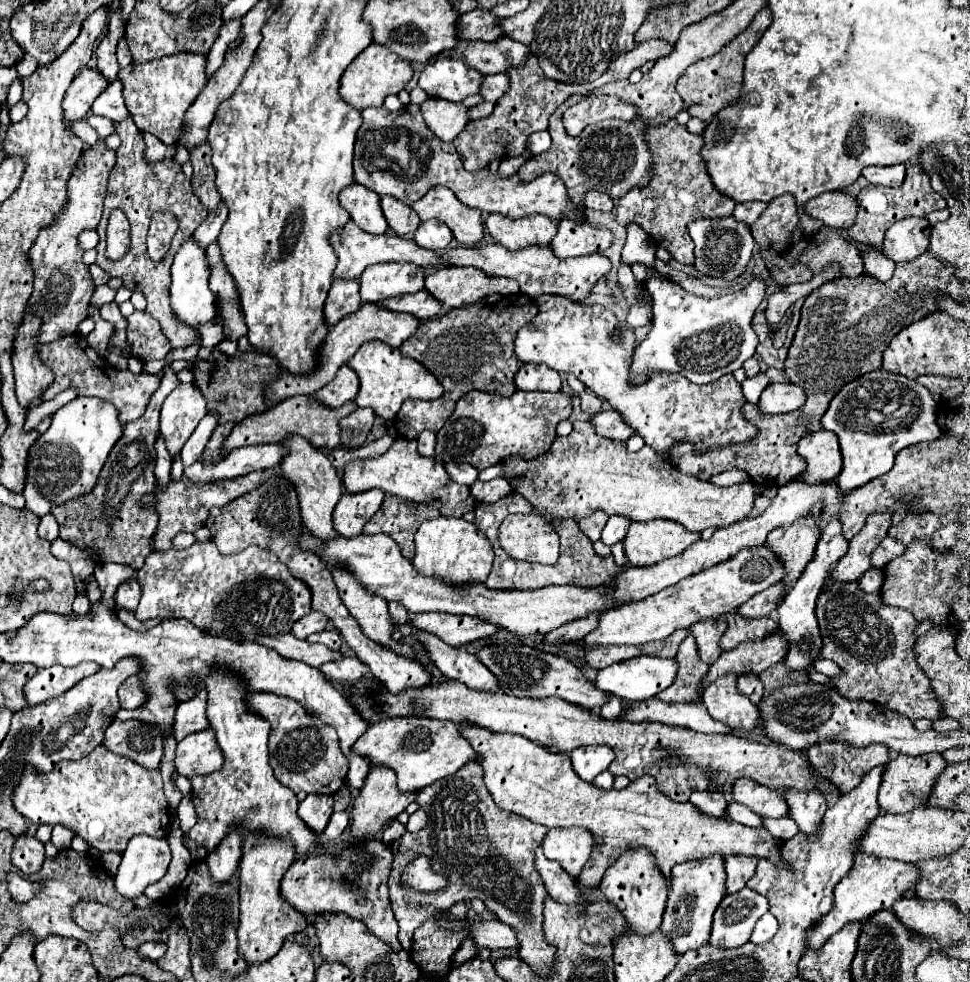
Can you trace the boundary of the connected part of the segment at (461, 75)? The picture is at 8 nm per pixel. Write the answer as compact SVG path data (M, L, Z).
M436 59L420 73L418 87L424 89L428 97L460 103L468 95L478 93L482 79L482 73L472 73L472 69L460 59Z

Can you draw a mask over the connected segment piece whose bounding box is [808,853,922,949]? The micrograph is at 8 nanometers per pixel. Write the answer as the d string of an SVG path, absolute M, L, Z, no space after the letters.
M856 853L854 867L848 871L848 875L838 883L834 889L834 907L830 913L810 931L808 935L808 949L820 949L824 941L838 929L842 929L846 923L852 921L866 921L870 915L892 909L892 905L902 899L904 895L912 893L918 885L918 879L922 879L916 863L902 863L896 859L874 859L874 855L862 855Z

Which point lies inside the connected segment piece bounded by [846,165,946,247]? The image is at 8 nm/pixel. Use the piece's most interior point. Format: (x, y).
(879, 207)

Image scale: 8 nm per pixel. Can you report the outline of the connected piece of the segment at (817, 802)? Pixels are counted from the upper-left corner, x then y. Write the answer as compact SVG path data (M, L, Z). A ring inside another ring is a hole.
M782 791L782 795L790 807L790 817L798 823L800 831L814 835L828 809L824 795L818 791Z

